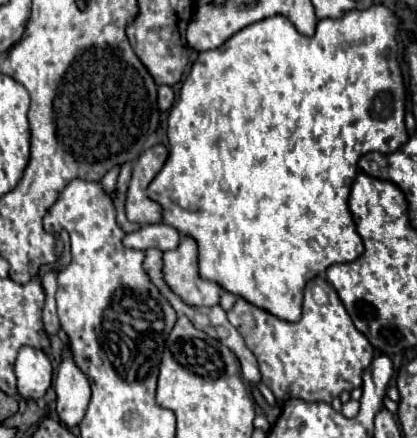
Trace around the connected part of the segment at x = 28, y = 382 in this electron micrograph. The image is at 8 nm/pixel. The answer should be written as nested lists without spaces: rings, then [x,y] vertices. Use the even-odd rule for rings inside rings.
[[[34,347],[20,349],[16,359],[16,379],[22,399],[44,397],[52,381],[52,365],[48,355]]]

